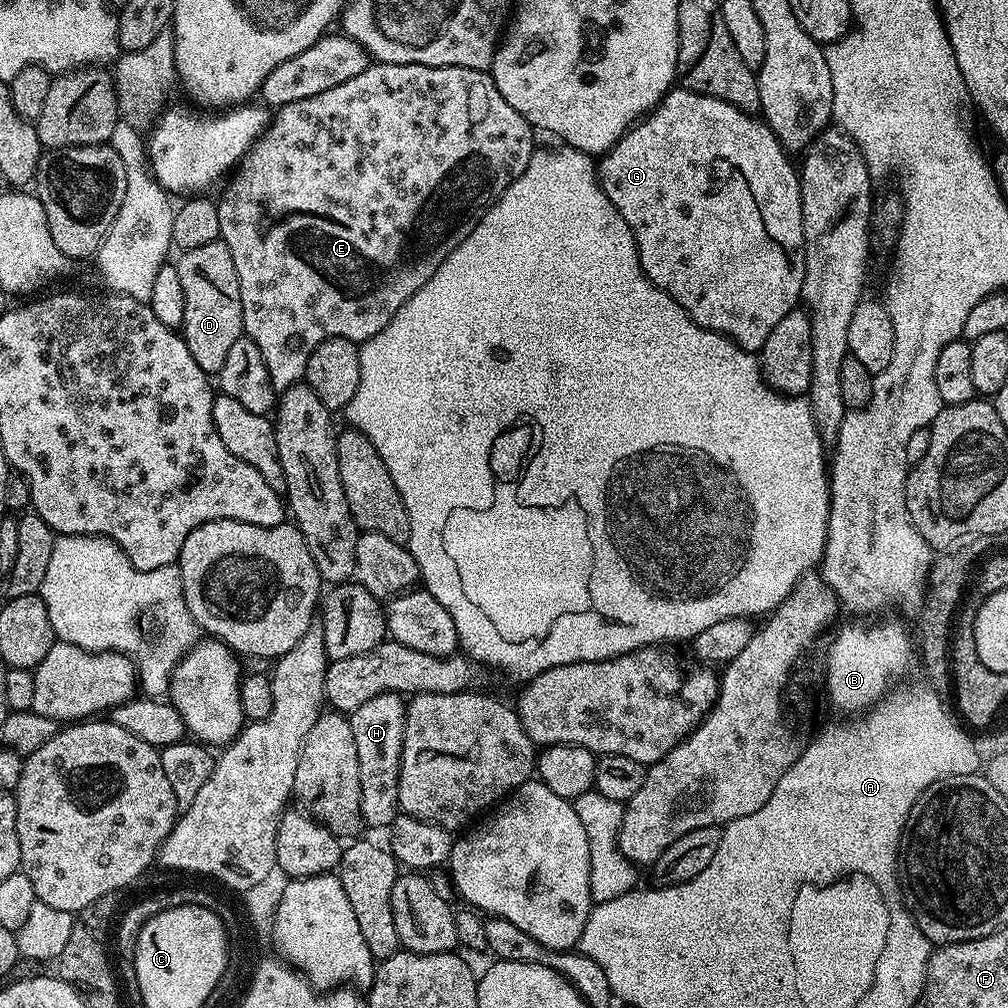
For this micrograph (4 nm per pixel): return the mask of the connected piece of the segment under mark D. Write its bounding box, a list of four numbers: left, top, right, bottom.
[175,239,244,374]

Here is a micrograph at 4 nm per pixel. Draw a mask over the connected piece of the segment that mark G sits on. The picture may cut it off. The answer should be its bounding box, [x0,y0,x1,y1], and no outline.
[598,87,804,353]

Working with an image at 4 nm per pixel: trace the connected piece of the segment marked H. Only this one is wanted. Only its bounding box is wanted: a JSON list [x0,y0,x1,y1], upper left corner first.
[350,692,406,829]

